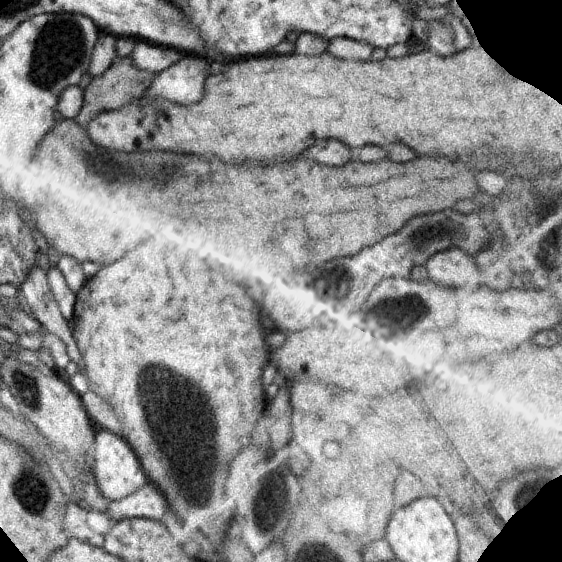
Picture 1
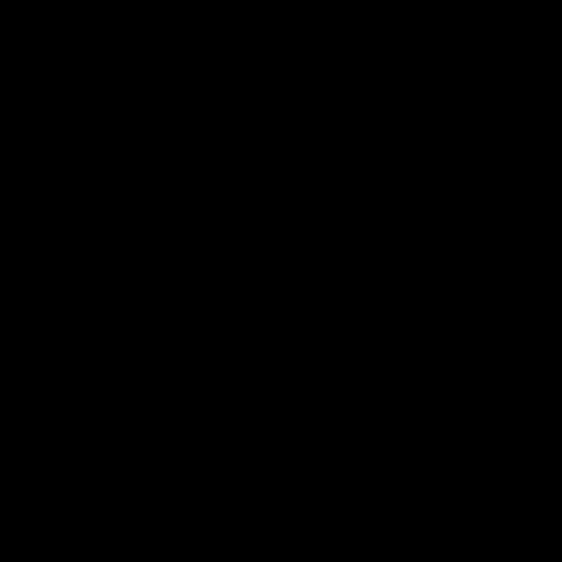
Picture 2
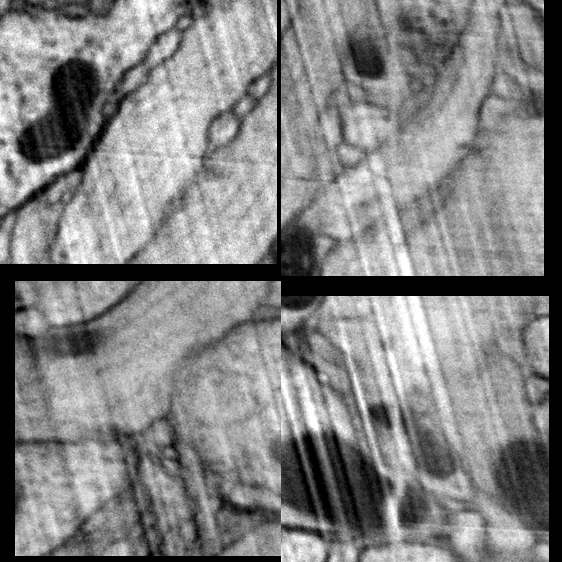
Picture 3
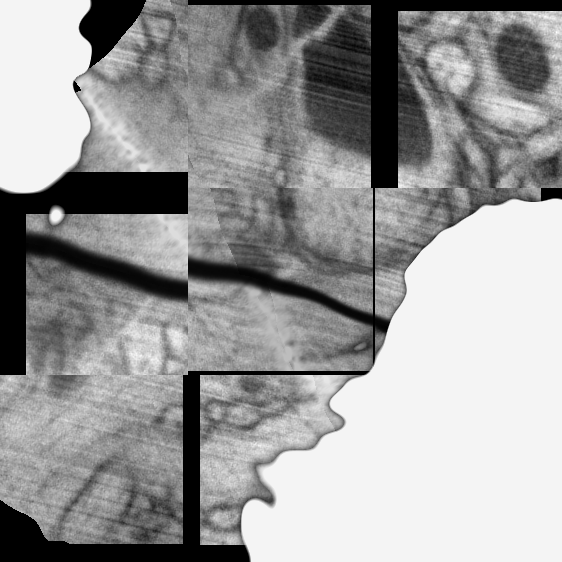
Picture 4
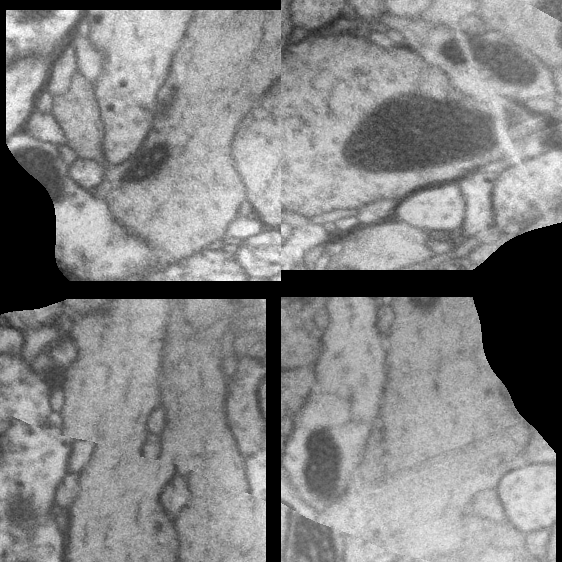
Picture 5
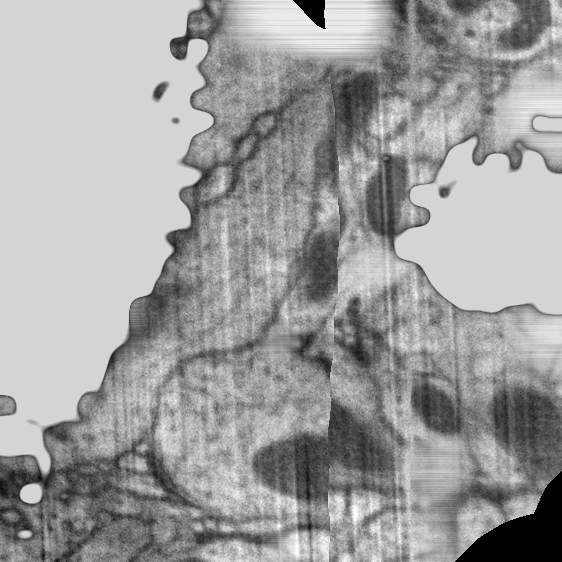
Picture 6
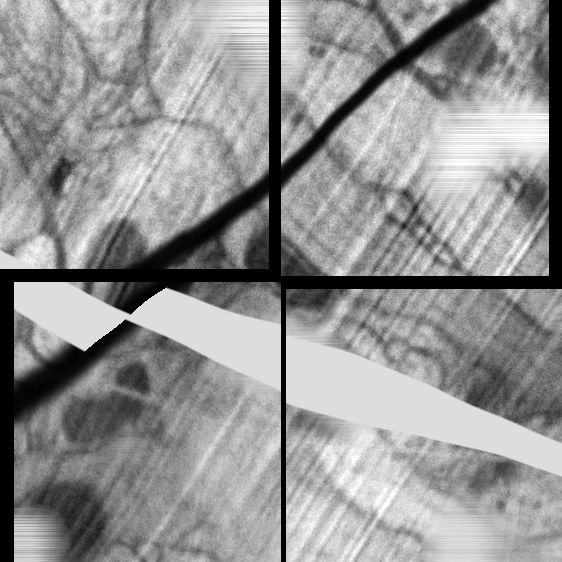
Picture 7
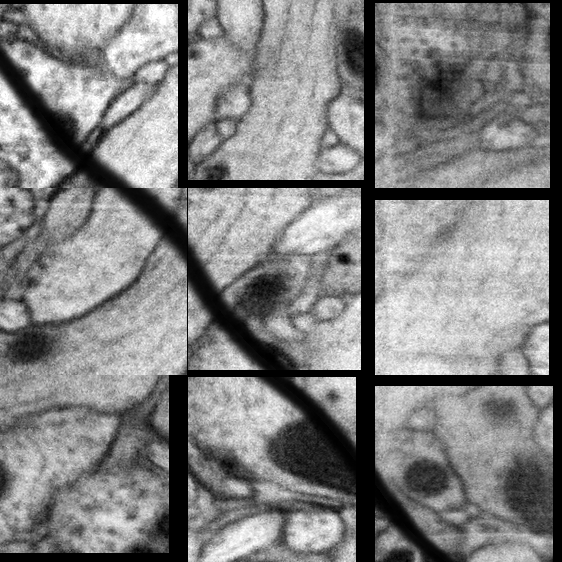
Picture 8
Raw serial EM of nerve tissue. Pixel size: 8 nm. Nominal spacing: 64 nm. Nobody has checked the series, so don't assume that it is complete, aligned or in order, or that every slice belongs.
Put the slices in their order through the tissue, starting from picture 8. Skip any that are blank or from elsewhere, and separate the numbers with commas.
8, 4, 3, 7, 5, 1, 6

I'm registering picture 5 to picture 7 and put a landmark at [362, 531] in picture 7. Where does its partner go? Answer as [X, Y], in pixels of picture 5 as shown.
[402, 366]

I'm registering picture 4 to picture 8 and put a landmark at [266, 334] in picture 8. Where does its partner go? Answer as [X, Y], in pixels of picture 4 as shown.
[277, 225]

